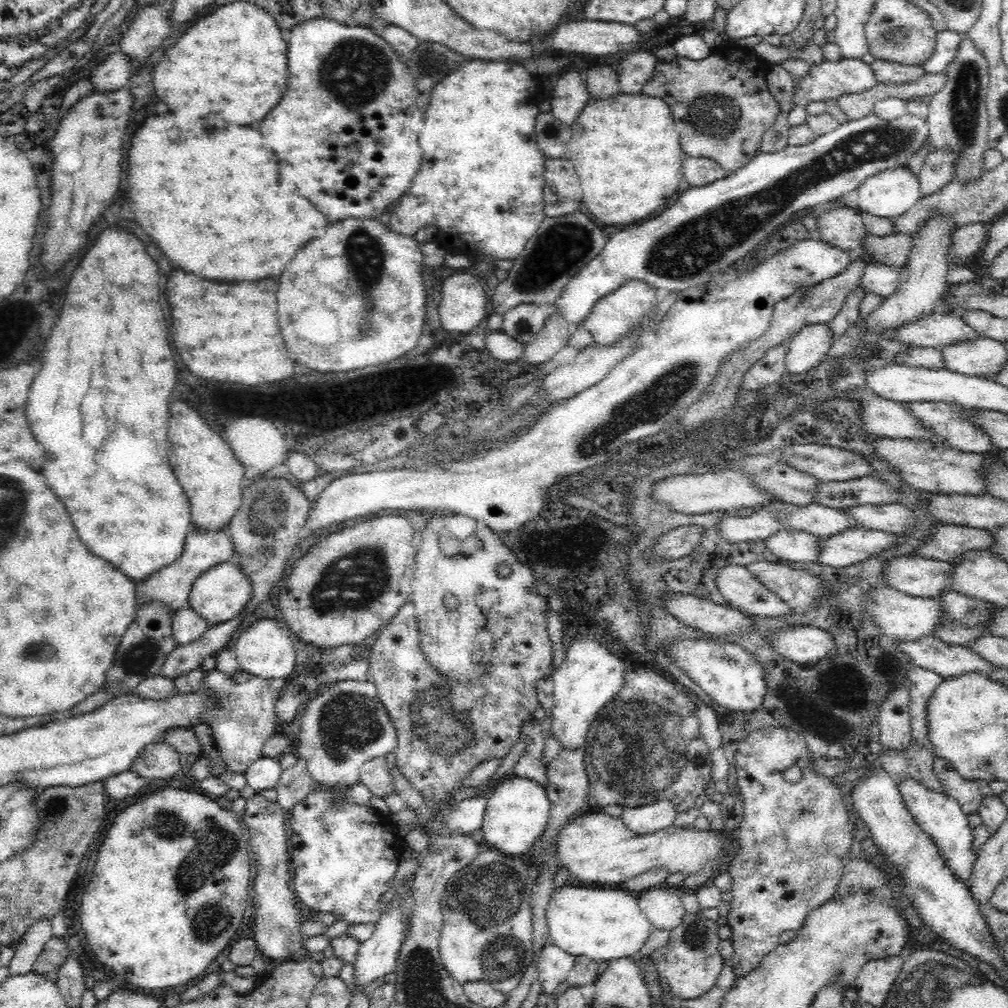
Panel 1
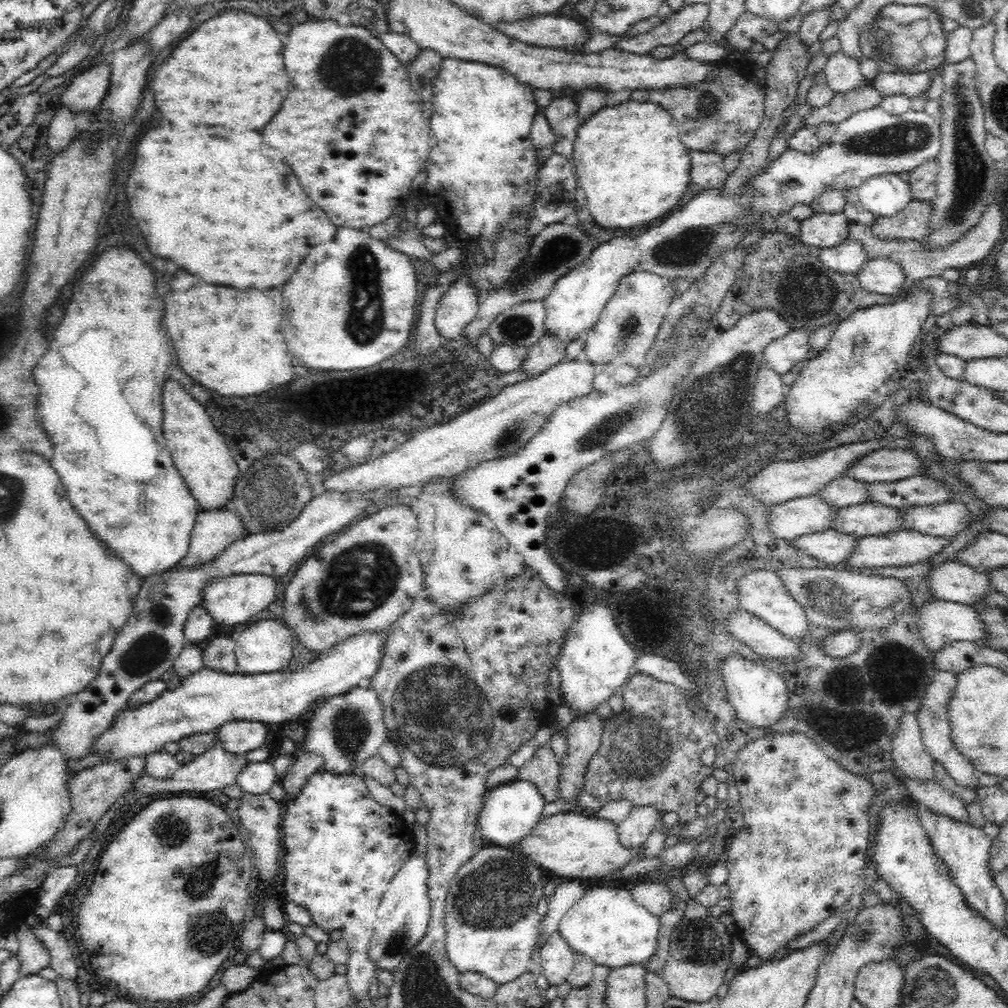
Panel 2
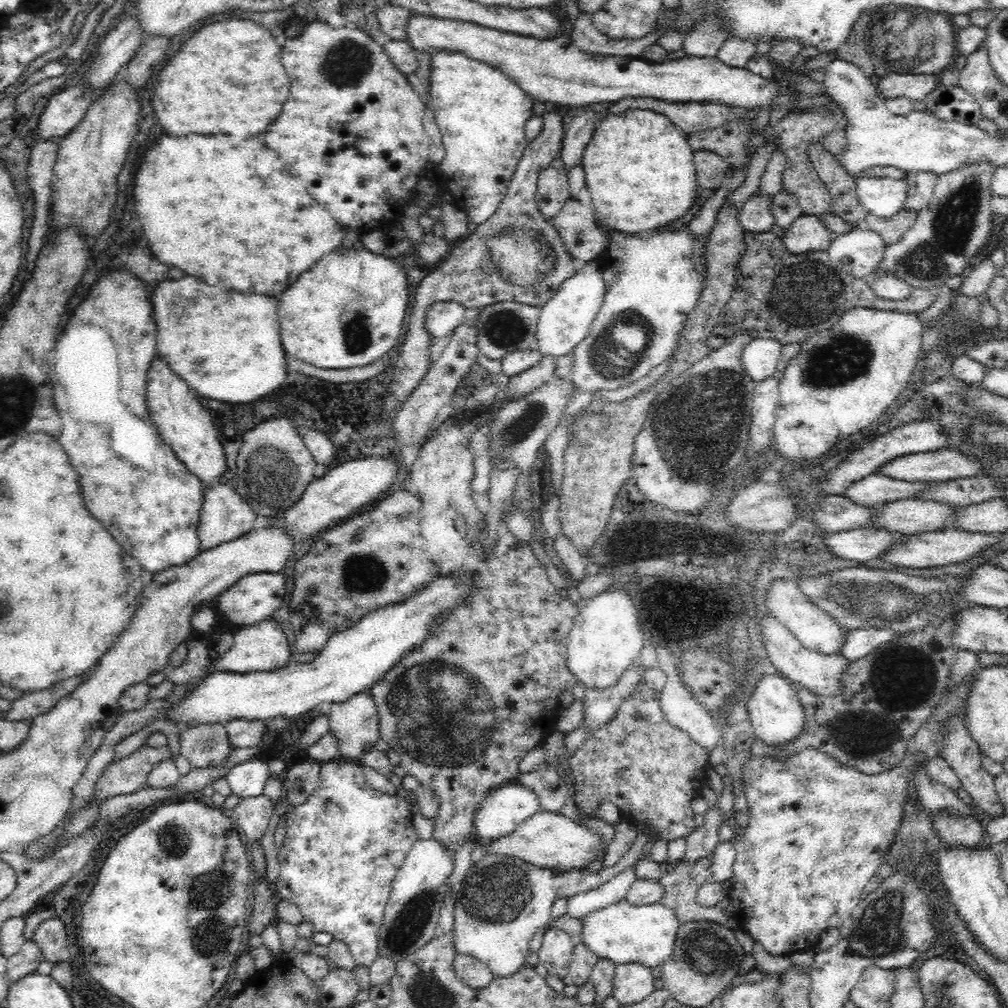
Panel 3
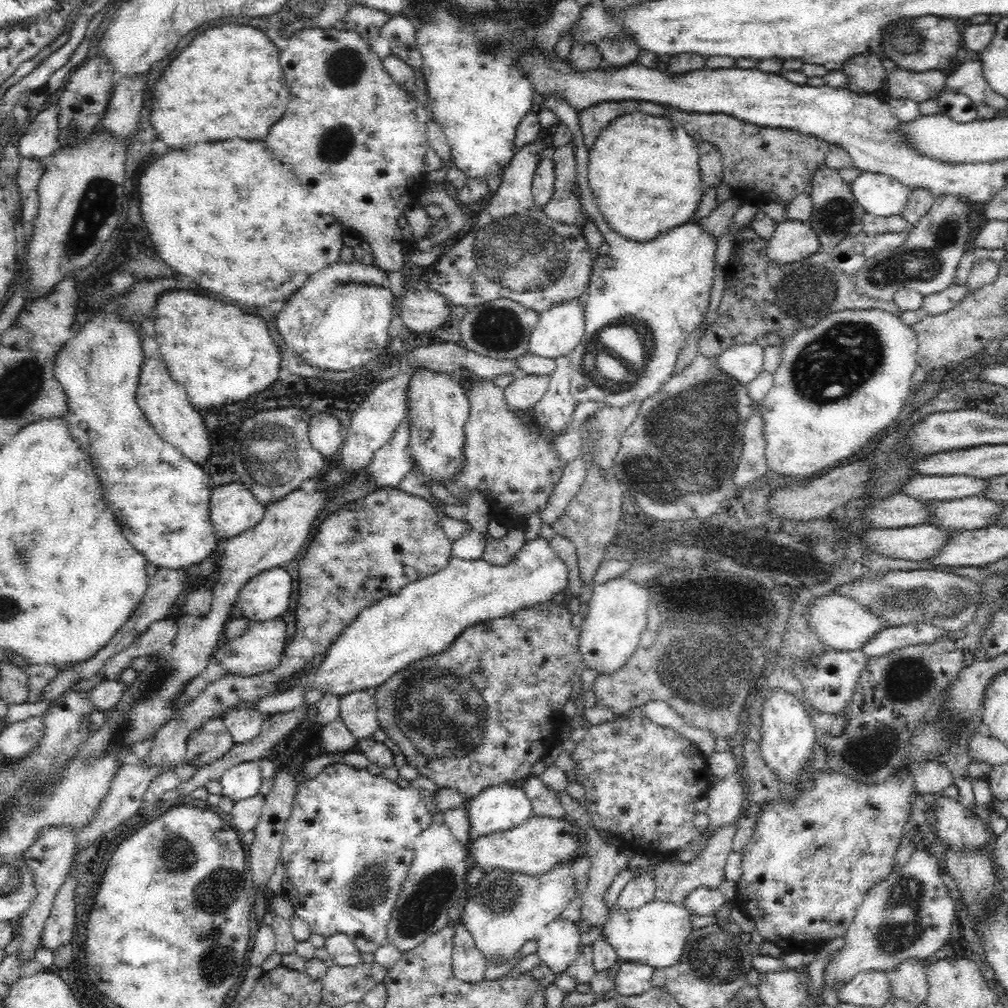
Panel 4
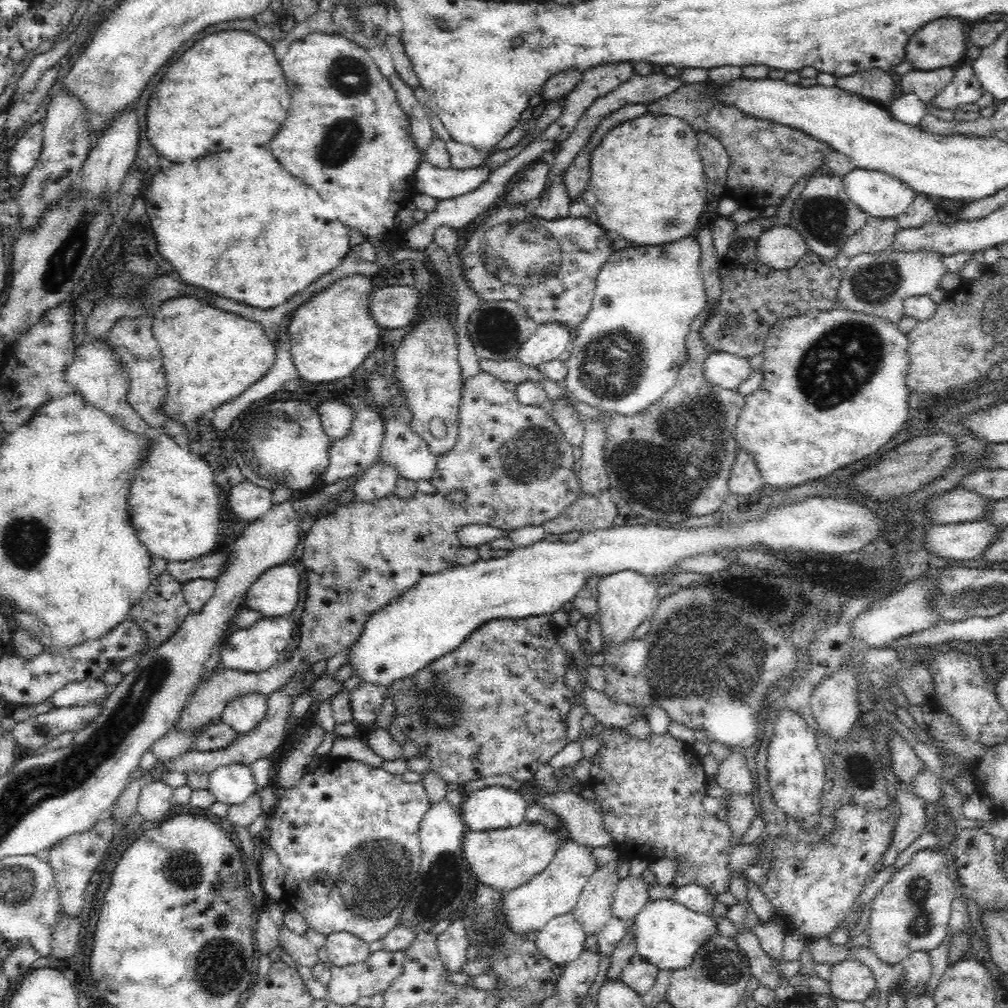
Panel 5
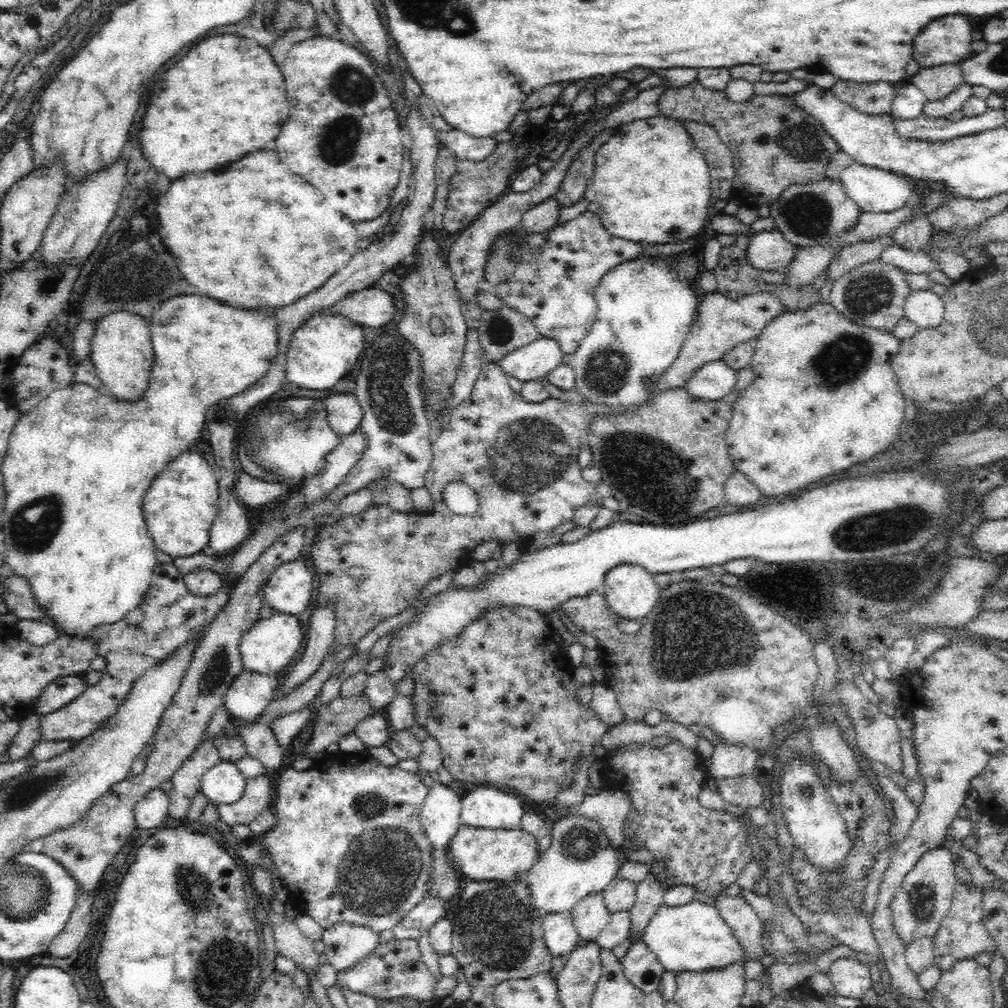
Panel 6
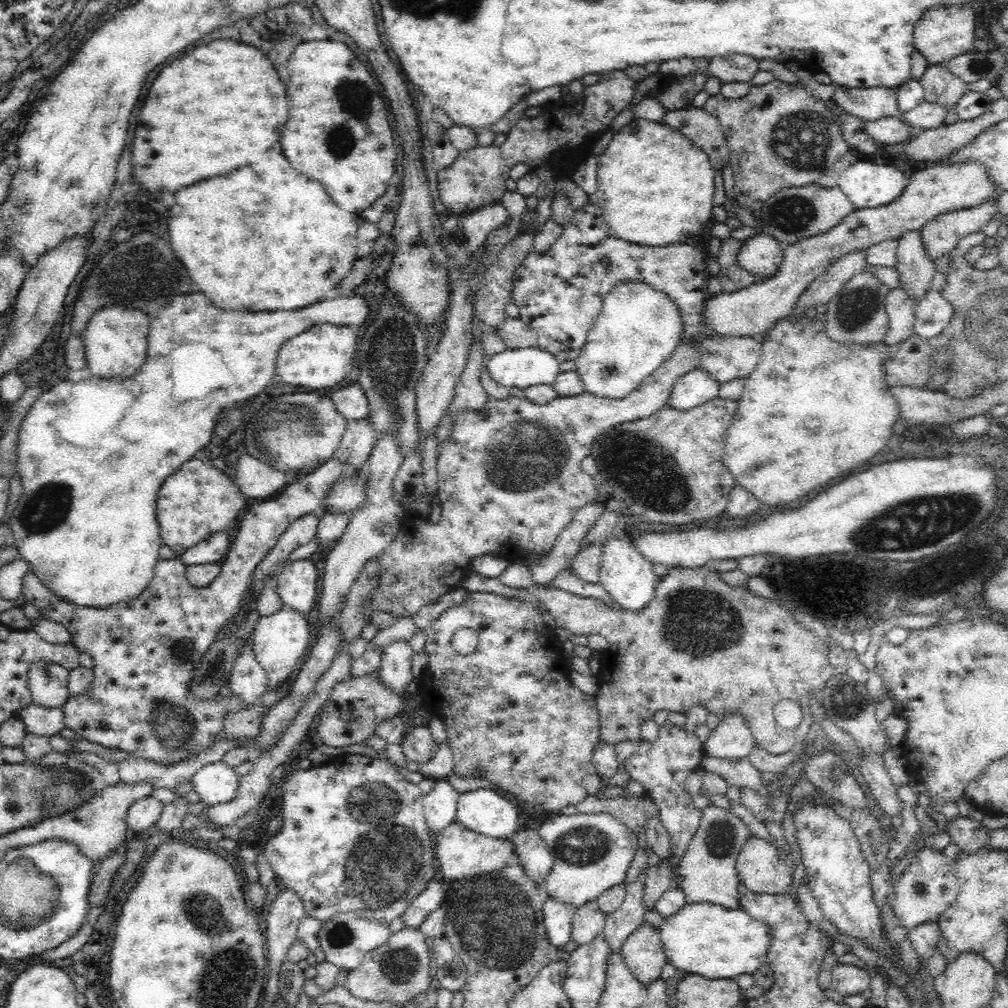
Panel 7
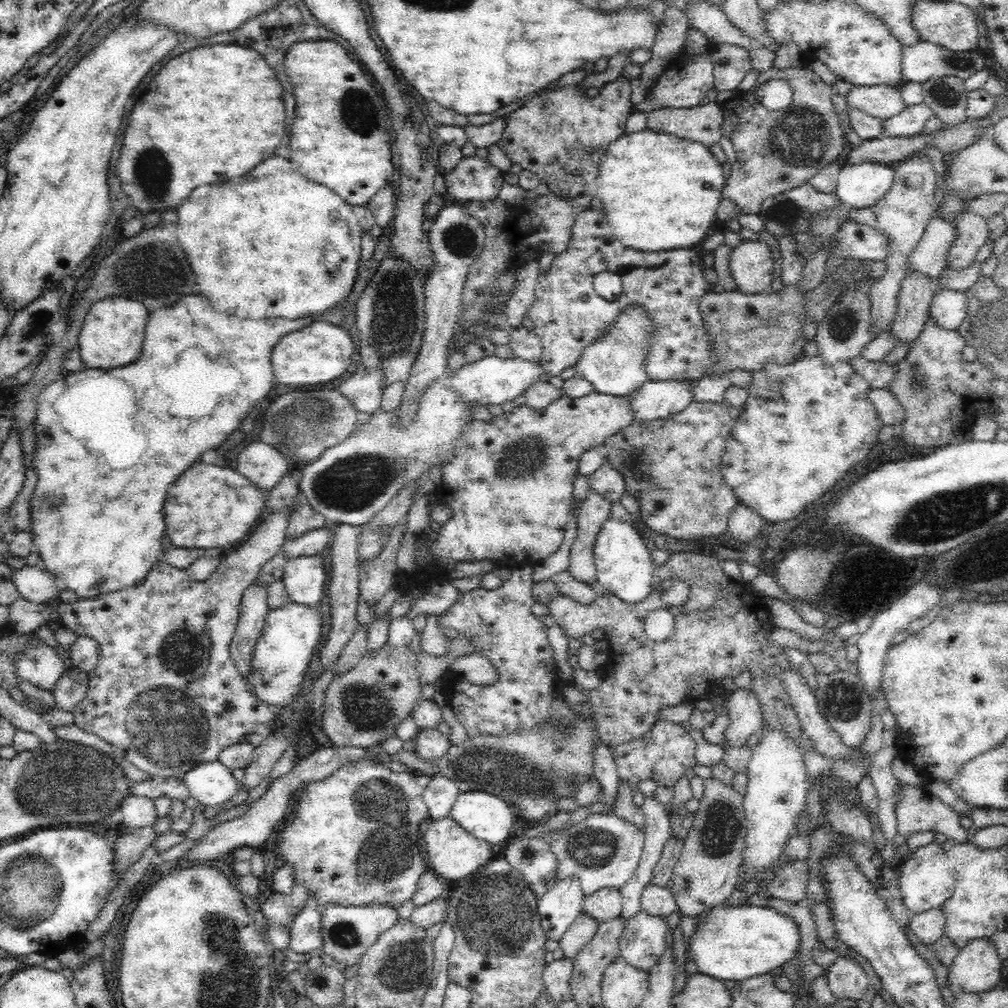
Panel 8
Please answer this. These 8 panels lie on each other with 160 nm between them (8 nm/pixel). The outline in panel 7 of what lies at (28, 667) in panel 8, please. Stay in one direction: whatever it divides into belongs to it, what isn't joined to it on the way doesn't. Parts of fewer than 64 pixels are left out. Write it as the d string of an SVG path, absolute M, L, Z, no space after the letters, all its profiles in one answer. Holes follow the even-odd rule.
M38 661L29 670L29 689L34 705L60 708L70 698L68 690L69 670L57 663Z

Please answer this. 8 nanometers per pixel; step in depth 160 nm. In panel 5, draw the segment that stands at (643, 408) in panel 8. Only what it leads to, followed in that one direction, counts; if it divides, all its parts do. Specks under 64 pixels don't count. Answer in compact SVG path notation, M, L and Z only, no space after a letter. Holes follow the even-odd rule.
M712 352L703 366L704 378L713 386L737 389L752 372L749 358L729 352Z

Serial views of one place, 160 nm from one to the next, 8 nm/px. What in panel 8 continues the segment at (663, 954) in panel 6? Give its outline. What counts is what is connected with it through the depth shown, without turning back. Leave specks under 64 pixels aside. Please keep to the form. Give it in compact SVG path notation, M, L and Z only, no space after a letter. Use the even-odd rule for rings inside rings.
M751 904L713 907L707 912L704 924L700 923L695 928L688 952L697 973L722 982L740 982L782 967L800 948L800 940L795 922L775 909L758 908Z

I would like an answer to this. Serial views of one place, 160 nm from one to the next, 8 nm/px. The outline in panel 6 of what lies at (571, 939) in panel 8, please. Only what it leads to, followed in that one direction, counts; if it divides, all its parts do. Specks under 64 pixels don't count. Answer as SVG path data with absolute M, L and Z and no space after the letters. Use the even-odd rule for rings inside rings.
M603 891L592 892L575 904L570 912L580 940L592 942L608 926L611 913L606 907Z

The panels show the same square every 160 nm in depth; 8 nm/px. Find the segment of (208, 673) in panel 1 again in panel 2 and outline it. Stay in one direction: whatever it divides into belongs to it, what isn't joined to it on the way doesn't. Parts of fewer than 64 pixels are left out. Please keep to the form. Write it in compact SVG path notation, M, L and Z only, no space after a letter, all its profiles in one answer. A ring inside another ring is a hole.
M234 720L216 729L222 748L232 754L246 754L261 748L266 741L268 728L264 722Z

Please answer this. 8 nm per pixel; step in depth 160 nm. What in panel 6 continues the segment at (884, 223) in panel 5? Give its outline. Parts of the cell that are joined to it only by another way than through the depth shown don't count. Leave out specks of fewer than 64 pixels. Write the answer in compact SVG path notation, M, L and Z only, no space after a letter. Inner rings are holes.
M891 236L877 237L870 241L856 242L856 244L848 244L842 246L840 250L836 250L833 260L829 265L830 278L839 279L840 276L850 272L852 268L858 264L872 262L881 258L881 254L892 246L896 241Z

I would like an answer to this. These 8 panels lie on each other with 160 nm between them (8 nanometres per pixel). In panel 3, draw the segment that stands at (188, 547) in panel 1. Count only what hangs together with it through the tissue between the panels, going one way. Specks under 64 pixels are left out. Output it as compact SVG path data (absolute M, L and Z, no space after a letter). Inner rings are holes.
M226 480L219 485L206 488L196 530L196 535L199 536L199 552L207 551L220 543L244 536L252 530L256 517L250 506L243 502L236 492L235 487Z

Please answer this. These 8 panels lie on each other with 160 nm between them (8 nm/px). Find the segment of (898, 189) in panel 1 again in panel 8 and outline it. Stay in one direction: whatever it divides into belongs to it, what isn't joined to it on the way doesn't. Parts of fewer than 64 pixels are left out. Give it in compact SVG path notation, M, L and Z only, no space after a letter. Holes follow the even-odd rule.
M875 161L846 164L839 172L835 193L848 206L861 209L876 204L894 184L892 168Z

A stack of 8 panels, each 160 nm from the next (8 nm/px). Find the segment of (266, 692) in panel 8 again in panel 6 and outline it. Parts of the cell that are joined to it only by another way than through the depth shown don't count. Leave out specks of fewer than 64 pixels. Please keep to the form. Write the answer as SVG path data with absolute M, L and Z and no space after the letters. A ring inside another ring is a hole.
M274 612L267 619L260 619L246 630L240 638L238 653L242 659L242 668L250 672L259 672L267 675L269 672L279 673L282 668L290 664L290 660L296 658L302 647L302 637L305 635L306 625L298 618Z

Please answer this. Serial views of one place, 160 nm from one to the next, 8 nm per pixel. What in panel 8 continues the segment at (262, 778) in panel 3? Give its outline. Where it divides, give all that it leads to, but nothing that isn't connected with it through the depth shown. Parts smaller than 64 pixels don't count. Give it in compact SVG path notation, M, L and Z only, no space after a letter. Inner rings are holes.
M220 761L202 763L183 775L191 798L210 810L227 803L238 790L232 771Z

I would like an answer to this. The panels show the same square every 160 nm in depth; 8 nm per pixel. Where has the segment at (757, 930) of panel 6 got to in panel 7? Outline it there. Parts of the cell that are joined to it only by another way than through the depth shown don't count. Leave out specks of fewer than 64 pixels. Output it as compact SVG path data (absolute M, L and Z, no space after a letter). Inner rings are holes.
M710 805L702 812L699 829L678 864L682 878L678 886L685 892L687 904L714 902L726 909L741 909L737 887L739 872L734 864L742 847L751 837L749 828L731 811L720 807Z

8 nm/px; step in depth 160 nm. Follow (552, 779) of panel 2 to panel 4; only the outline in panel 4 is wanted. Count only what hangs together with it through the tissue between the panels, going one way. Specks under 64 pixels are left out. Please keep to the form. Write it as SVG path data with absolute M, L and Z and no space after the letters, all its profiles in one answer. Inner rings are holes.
M640 706L618 715L612 721L594 724L588 728L584 739L576 744L570 753L574 763L574 782L584 787L586 815L592 828L610 831L622 841L622 849L629 848L635 854L667 855L687 843L702 838L702 832L694 827L694 802L706 796L710 785L711 772L706 758L690 740L674 729L654 724ZM541 774L530 776L528 780L518 783L518 785L525 790L527 797L530 799L534 815L556 819L567 818L556 791L544 784Z

